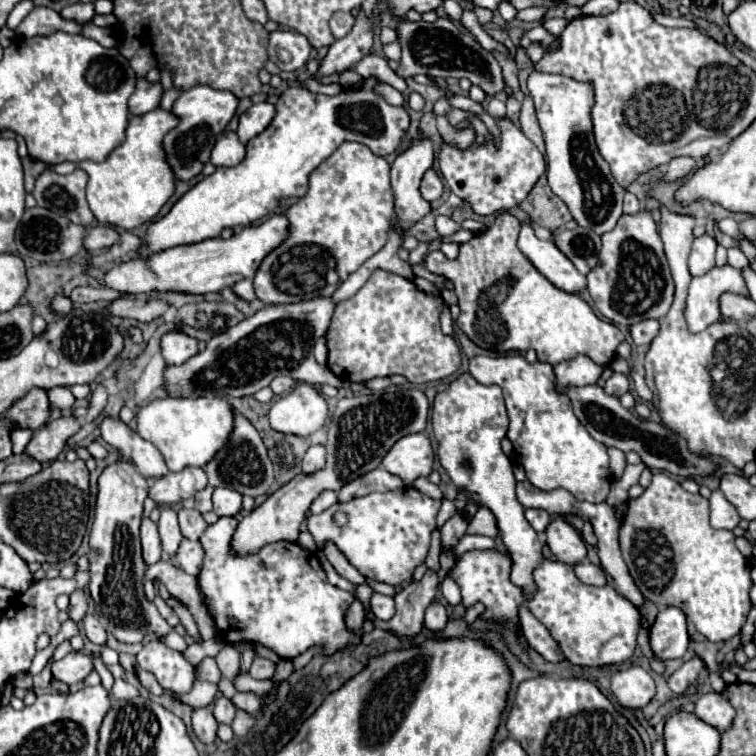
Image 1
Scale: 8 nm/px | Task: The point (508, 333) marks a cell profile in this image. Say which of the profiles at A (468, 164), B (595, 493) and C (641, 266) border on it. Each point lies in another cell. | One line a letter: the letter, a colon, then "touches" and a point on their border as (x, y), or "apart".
A: touches (504, 210)
B: touches (546, 361)
C: touches (613, 323)

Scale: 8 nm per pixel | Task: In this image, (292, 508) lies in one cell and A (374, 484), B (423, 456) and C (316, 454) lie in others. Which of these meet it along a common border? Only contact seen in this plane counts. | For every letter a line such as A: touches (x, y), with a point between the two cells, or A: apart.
A: touches (358, 477)
B: touches (397, 441)
C: touches (324, 461)

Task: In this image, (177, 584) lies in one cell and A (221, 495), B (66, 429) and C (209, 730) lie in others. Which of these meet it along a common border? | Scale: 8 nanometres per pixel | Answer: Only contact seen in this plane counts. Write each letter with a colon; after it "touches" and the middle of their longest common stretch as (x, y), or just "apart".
A: apart
B: apart
C: apart

